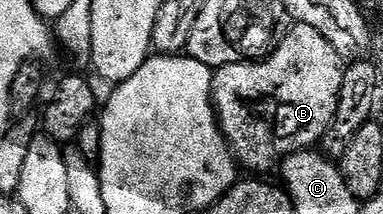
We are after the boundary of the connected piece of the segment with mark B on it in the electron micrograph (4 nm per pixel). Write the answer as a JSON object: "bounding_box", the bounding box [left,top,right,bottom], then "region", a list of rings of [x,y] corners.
{"bounding_box":[212,23,345,175],"region":[[[296,23],[285,33],[282,43],[275,45],[263,59],[215,70],[212,75],[212,104],[216,106],[220,132],[224,134],[239,168],[253,169],[256,172],[253,174],[264,175],[275,157],[283,159],[291,153],[311,150],[315,146],[312,144],[323,138],[334,119],[345,68],[345,58],[340,57],[338,51],[334,51],[334,47],[314,31],[314,27]]]}

